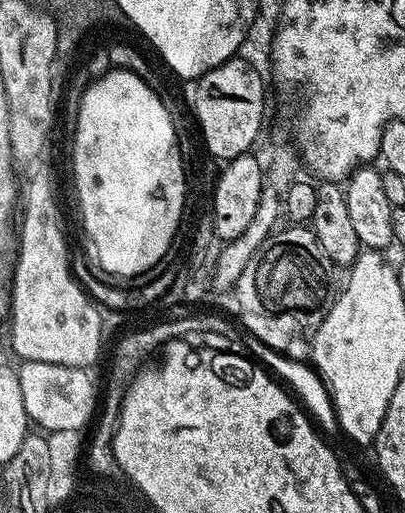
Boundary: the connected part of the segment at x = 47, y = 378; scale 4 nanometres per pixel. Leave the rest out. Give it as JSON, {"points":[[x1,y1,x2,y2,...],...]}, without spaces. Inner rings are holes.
{"points":[[23,360,17,368,20,377,20,391,23,394,24,409,27,418,34,424,38,423,41,430,47,432,79,432,89,421,92,413,95,414,98,405,98,391,94,389,94,383,85,368,52,365,50,362]]}

